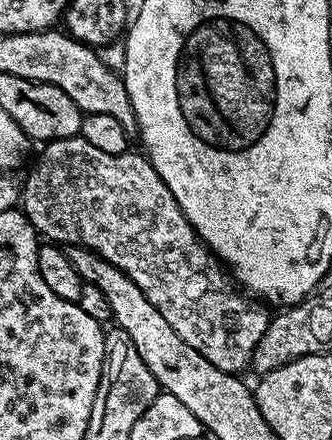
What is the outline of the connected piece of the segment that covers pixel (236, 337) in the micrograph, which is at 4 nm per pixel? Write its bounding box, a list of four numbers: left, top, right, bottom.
[20,137,271,373]

